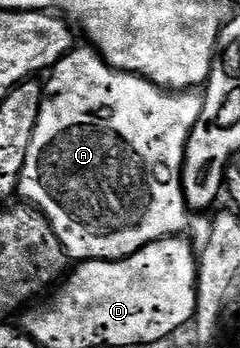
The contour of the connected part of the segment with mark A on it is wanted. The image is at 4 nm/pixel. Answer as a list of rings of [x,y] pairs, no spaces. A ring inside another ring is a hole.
[[[73,48],[50,71],[51,79],[43,86],[43,103],[37,116],[37,128],[33,128],[33,140],[29,140],[29,152],[25,156],[25,168],[19,175],[19,188],[24,198],[37,210],[42,210],[51,221],[53,232],[61,240],[63,249],[75,260],[114,260],[128,258],[158,238],[169,238],[184,233],[187,226],[189,207],[183,195],[183,152],[191,129],[197,124],[203,107],[203,94],[199,92],[172,92],[155,86],[147,78],[138,74],[128,74],[126,70],[115,70],[94,49]]]

